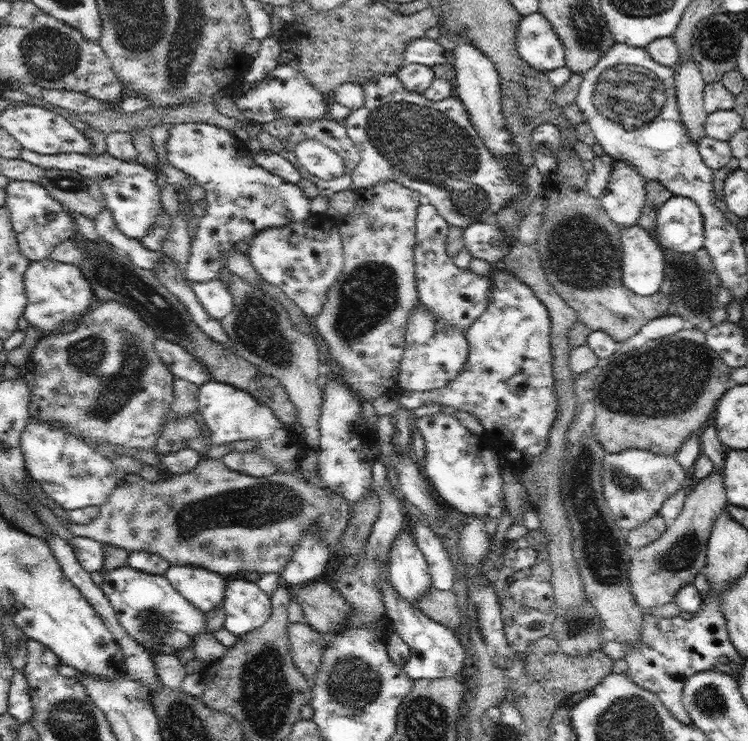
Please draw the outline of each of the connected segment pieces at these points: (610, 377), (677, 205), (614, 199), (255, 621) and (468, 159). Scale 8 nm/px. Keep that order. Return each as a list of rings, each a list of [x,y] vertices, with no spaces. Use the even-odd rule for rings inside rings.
[[[685,326],[676,334],[647,340],[644,346],[613,355],[593,382],[594,432],[608,453],[638,448],[677,454],[682,443],[713,417],[717,402],[731,386],[731,368],[707,344],[706,332]]]
[[[672,196],[657,209],[655,236],[668,252],[695,253],[703,247],[704,226],[694,200]]]
[[[614,160],[615,168],[611,173],[607,192],[600,198],[608,216],[621,229],[637,224],[642,209],[646,205],[646,180],[642,179],[622,160]]]
[[[230,578],[222,603],[226,612],[223,627],[240,636],[262,626],[272,612],[270,597],[250,580]]]
[[[381,75],[368,80],[364,87],[365,102],[362,108],[352,113],[344,121],[347,135],[359,150],[360,162],[352,170],[352,188],[364,190],[386,182],[396,182],[418,192],[420,198],[434,205],[438,214],[449,226],[462,228],[474,223],[493,220],[494,214],[508,201],[518,199],[522,185],[515,180],[517,173],[506,168],[504,158],[496,158],[482,142],[474,130],[470,117],[460,103],[452,96],[440,101],[427,100],[423,94],[408,91],[396,75]]]

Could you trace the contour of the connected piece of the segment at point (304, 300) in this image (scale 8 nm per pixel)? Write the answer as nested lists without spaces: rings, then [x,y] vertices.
[[[312,213],[302,222],[292,222],[282,228],[262,230],[250,242],[248,258],[264,281],[280,288],[290,300],[301,308],[302,313],[306,317],[312,317],[312,320],[322,312],[328,288],[336,282],[345,260],[340,228],[336,226],[336,219],[332,216],[328,218],[325,213]]]

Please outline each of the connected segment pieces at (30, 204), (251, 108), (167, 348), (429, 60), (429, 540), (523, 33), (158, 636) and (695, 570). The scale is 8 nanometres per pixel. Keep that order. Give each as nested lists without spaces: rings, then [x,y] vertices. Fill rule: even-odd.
[[[10,181],[5,188],[5,207],[10,212],[10,220],[24,258],[31,262],[50,256],[57,244],[74,237],[77,230],[74,219],[64,211],[62,204],[54,200],[40,183],[31,181]]]
[[[280,64],[252,89],[236,104],[246,118],[255,120],[257,123],[270,123],[280,119],[322,120],[329,112],[328,96],[317,90],[296,67]]]
[[[158,336],[154,342],[154,349],[176,377],[183,378],[198,386],[210,381],[208,367],[180,344]]]
[[[423,38],[414,40],[405,49],[405,61],[410,64],[420,64],[426,67],[436,67],[438,64],[452,64],[455,62],[455,52],[445,50],[437,40]]]
[[[417,523],[412,530],[416,543],[428,562],[431,586],[440,591],[450,591],[456,582],[455,568],[442,540],[424,523]]]
[[[540,12],[523,16],[518,23],[518,55],[538,72],[565,66],[564,46],[551,26],[546,16]]]
[[[128,564],[101,573],[104,582],[99,588],[116,610],[118,622],[147,651],[157,649],[154,655],[176,656],[180,650],[193,647],[192,640],[196,635],[208,632],[206,613],[180,595],[165,576],[141,572]]]
[[[714,470],[710,476],[702,478],[688,490],[683,510],[676,521],[664,531],[664,535],[631,556],[630,589],[640,608],[649,611],[654,606],[673,602],[681,588],[694,583],[697,574],[703,572],[706,564],[707,547],[714,522],[726,510],[727,504],[723,474]]]

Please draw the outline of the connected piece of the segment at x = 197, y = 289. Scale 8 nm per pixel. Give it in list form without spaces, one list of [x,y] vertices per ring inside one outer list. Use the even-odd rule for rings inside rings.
[[[221,279],[192,282],[192,290],[212,319],[222,321],[234,311],[234,295]]]

